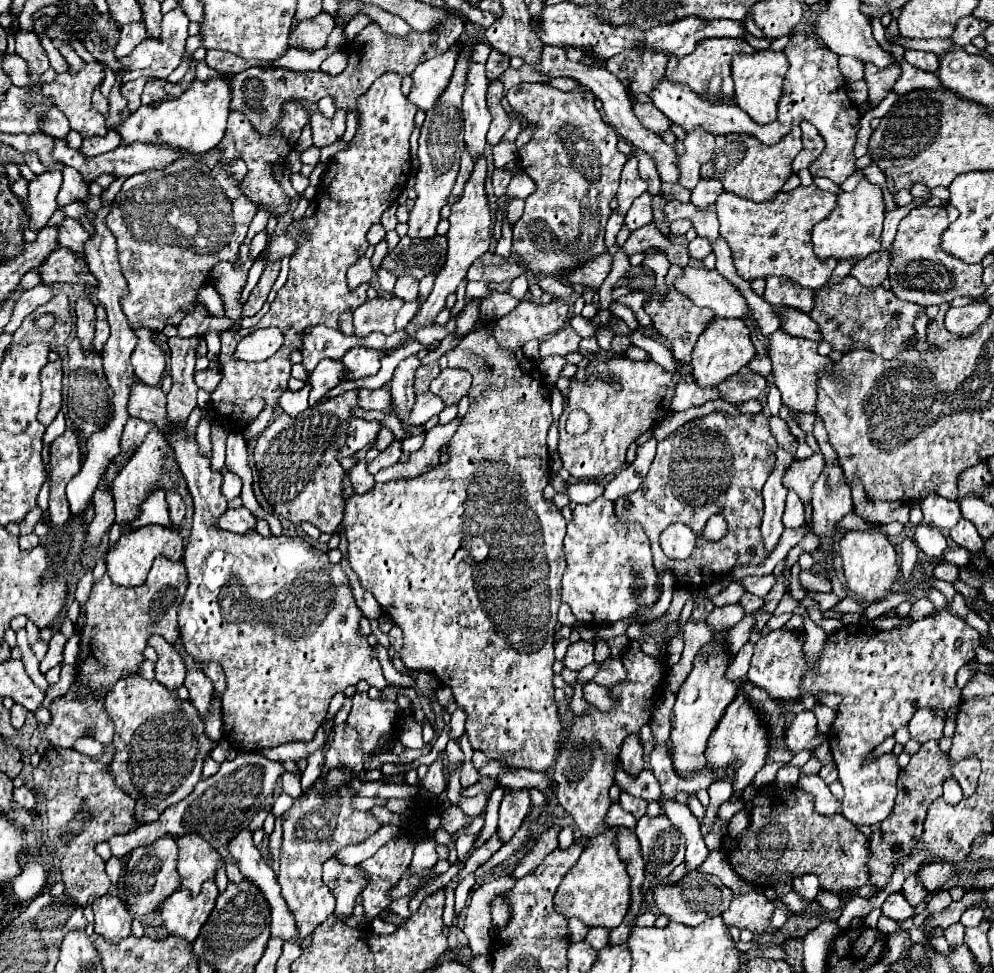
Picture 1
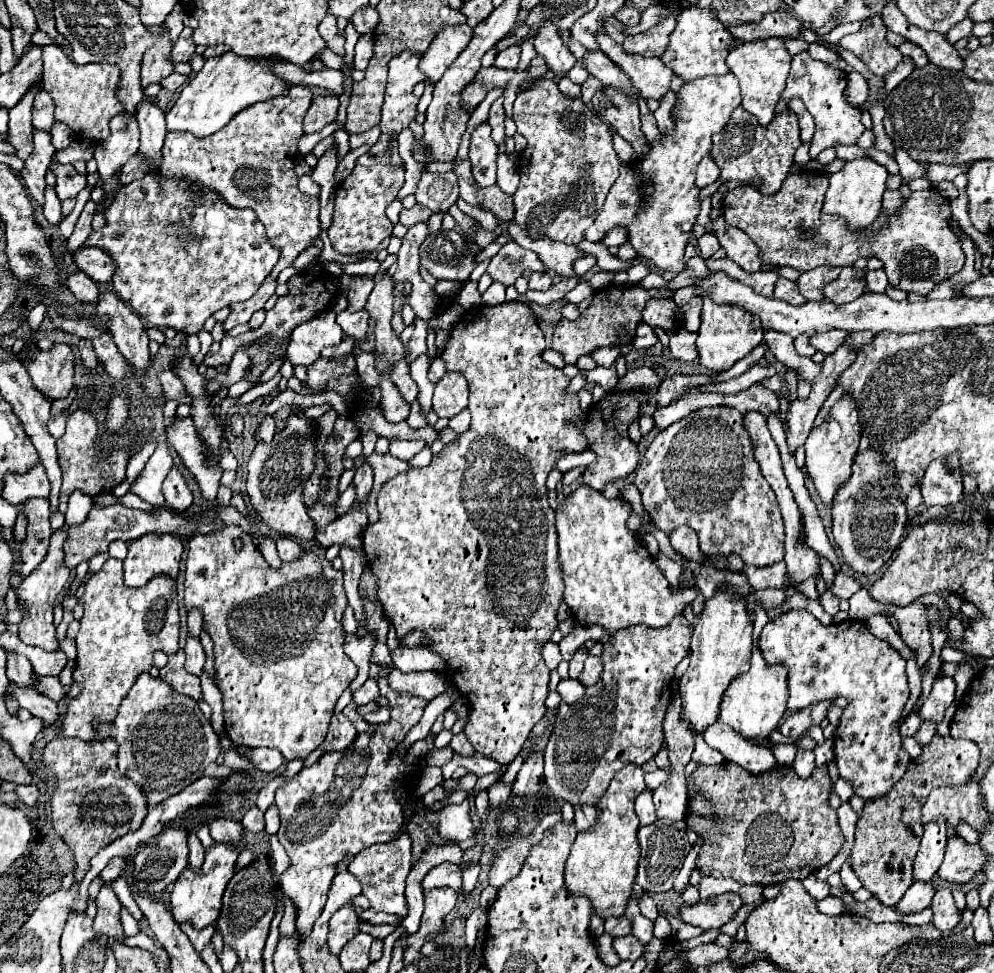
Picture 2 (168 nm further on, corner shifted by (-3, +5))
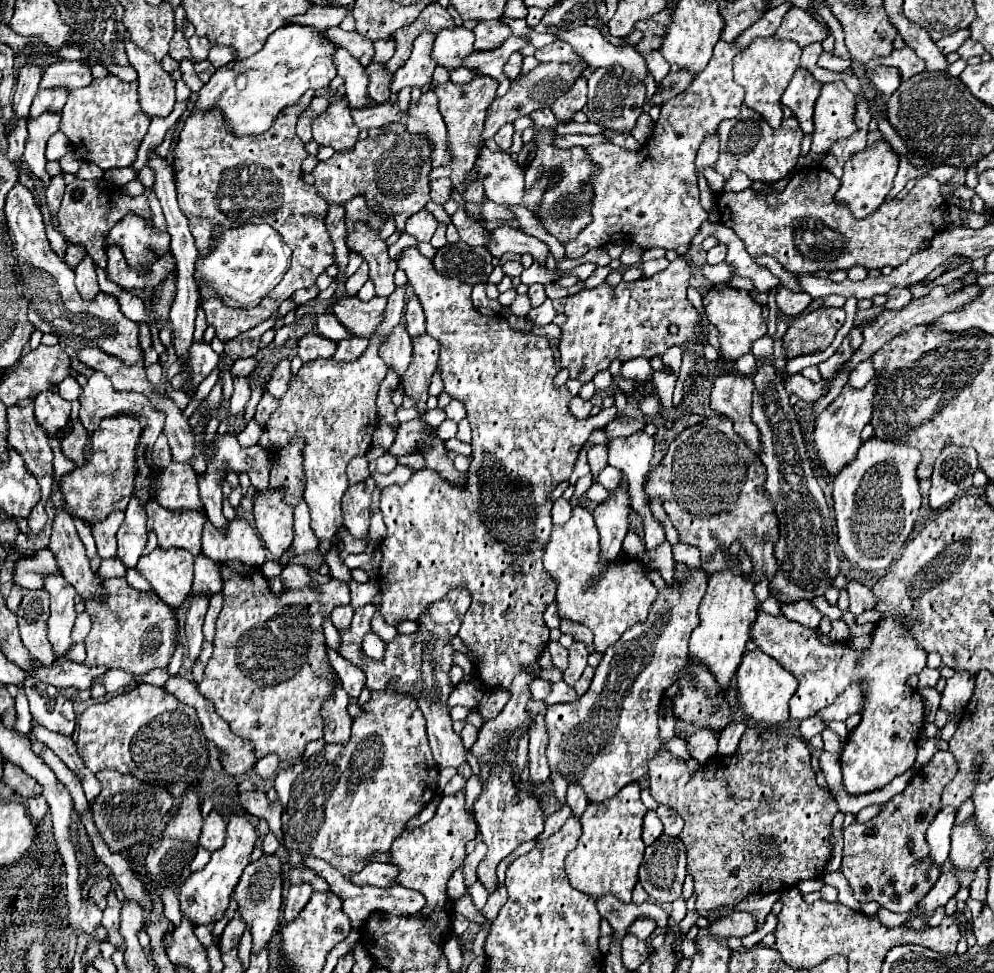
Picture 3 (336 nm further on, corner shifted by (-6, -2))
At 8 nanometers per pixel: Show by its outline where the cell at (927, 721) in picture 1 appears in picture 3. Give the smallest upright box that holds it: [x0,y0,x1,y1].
[940,670,974,716]

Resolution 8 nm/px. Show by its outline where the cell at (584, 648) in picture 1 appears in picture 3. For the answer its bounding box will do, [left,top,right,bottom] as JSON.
[562,642,588,686]

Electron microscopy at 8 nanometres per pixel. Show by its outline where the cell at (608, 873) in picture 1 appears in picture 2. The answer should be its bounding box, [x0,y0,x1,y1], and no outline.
[565,763,645,919]

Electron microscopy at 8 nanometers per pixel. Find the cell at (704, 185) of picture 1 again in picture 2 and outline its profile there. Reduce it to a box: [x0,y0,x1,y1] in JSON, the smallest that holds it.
[697,155,719,189]

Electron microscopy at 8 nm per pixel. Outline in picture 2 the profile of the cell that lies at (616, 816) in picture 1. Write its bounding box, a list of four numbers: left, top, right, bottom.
[575,805,597,833]

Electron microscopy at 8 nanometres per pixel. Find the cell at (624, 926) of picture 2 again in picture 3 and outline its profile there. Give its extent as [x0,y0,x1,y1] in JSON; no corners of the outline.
[628,918,658,940]

